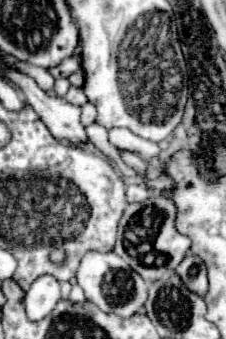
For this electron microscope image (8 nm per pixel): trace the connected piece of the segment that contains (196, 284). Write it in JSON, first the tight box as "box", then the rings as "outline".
{"box":[176,255,208,297],"outline":[[[186,255],[184,261],[178,265],[176,273],[182,277],[182,281],[188,285],[190,291],[198,293],[200,297],[206,295],[208,289],[208,279],[206,279],[206,265],[200,257]]]}

